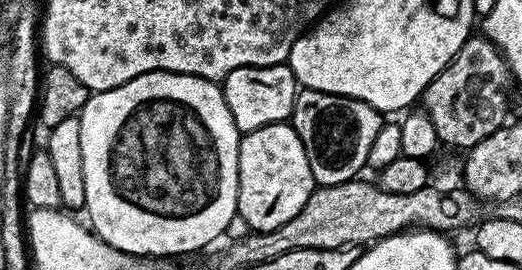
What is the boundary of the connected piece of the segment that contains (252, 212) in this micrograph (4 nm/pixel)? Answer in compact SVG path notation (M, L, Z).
M282 123L259 127L242 136L239 147L237 212L240 220L243 219L249 224L250 230L262 233L263 231L275 231L275 227L283 227L283 223L295 219L295 215L299 215L299 211L303 211L303 203L307 203L314 188L315 182L311 175L311 163L307 159L307 151L292 124Z

